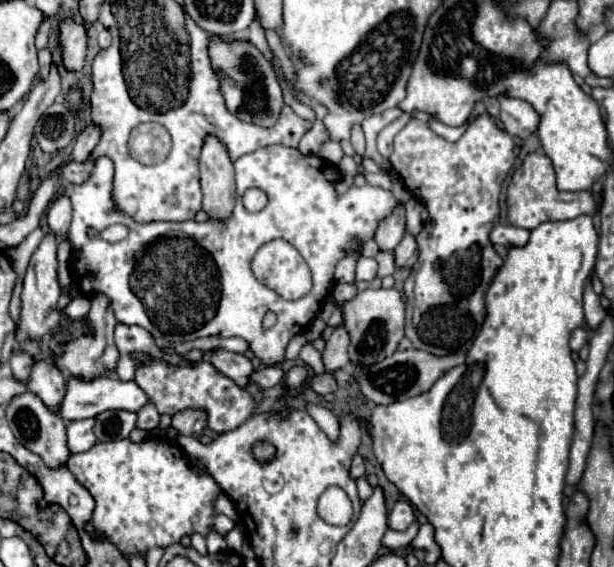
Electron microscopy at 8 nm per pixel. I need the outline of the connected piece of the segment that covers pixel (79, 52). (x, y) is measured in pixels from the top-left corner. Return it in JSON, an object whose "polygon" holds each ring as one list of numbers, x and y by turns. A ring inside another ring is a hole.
{"polygon":[[65,20,59,24,59,32,61,32,61,52,65,68,69,70,83,68,87,50,85,26,77,26,73,20]]}

